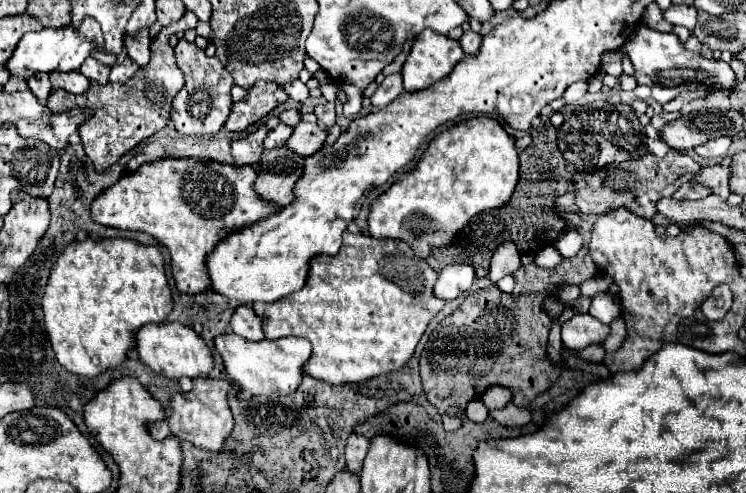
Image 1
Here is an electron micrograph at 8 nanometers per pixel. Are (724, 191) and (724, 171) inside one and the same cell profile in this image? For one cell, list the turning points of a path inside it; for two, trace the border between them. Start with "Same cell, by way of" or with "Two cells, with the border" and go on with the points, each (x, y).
Same cell, by way of (724, 181)

